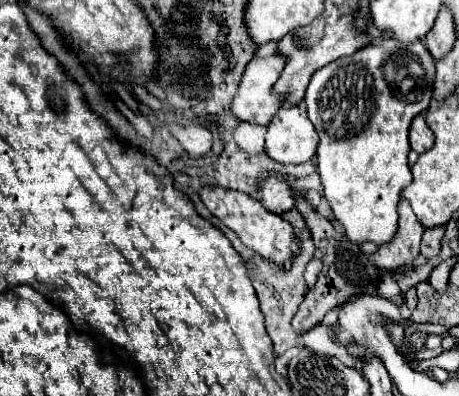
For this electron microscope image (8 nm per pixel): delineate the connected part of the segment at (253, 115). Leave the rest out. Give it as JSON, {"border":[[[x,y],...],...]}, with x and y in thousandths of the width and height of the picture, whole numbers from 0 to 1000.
{"border":[[[590,139],[582,149],[556,144],[542,154],[516,235],[503,255],[503,285],[521,306],[582,316],[603,275],[621,265],[608,255],[608,245],[590,235],[590,220],[617,179],[617,164],[621,149],[612,139]]]}

